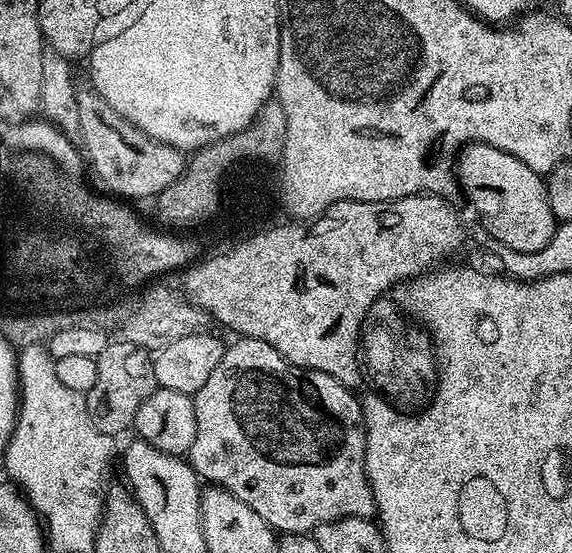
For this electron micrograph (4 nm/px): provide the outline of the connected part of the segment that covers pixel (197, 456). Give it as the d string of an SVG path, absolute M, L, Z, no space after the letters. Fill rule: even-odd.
M242 337L234 340L236 343L226 348L221 357L221 365L213 369L209 381L201 385L193 398L195 401L195 416L197 417L197 433L193 437L193 445L189 452L189 462L192 469L199 476L200 480L216 487L223 487L233 497L245 501L253 513L257 513L276 532L283 535L307 535L314 532L315 528L322 523L332 523L338 519L347 519L356 515L361 519L371 519L375 515L375 498L373 489L367 480L365 473L365 445L367 444L367 430L363 420L363 404L357 398L352 388L341 385L333 377L329 377L320 371L306 371L303 367L293 365L273 345L256 339L245 339Z

